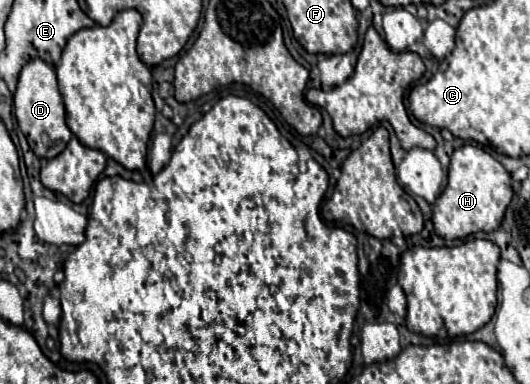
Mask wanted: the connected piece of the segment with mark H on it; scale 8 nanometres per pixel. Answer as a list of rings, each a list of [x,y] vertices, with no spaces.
[[[464,145],[450,157],[448,185],[432,205],[434,231],[448,241],[464,239],[478,231],[494,231],[500,227],[506,207],[512,201],[512,179],[510,173],[482,147]]]

